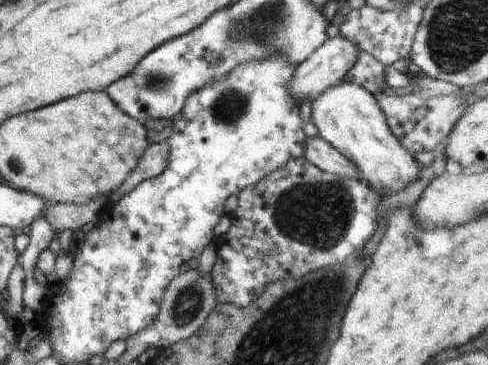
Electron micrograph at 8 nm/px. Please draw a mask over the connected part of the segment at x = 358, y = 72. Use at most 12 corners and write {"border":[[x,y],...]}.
{"border":[[359,51],[342,82],[360,85],[376,95],[387,86],[385,66]]}

